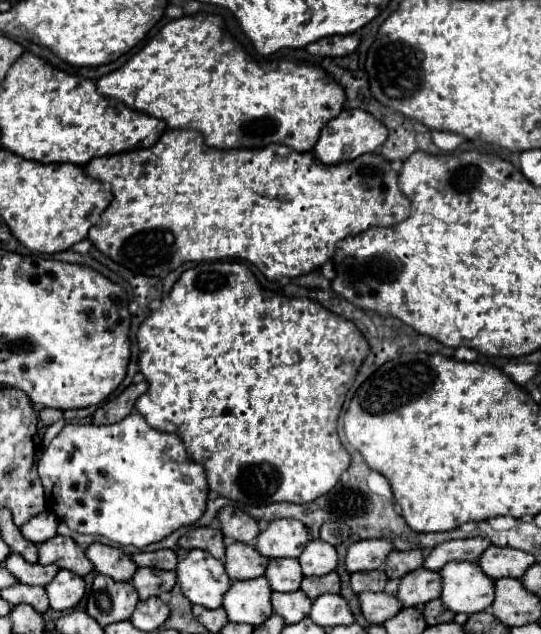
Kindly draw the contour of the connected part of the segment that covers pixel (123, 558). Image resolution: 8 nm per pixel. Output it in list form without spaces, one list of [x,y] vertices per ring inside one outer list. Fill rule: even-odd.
[[[94,543],[94,545],[90,545],[86,555],[94,563],[94,569],[98,573],[108,575],[114,581],[128,581],[128,579],[132,579],[134,571],[138,569],[138,565],[132,561],[132,557],[128,553],[124,553],[122,549],[114,549],[110,545]]]

